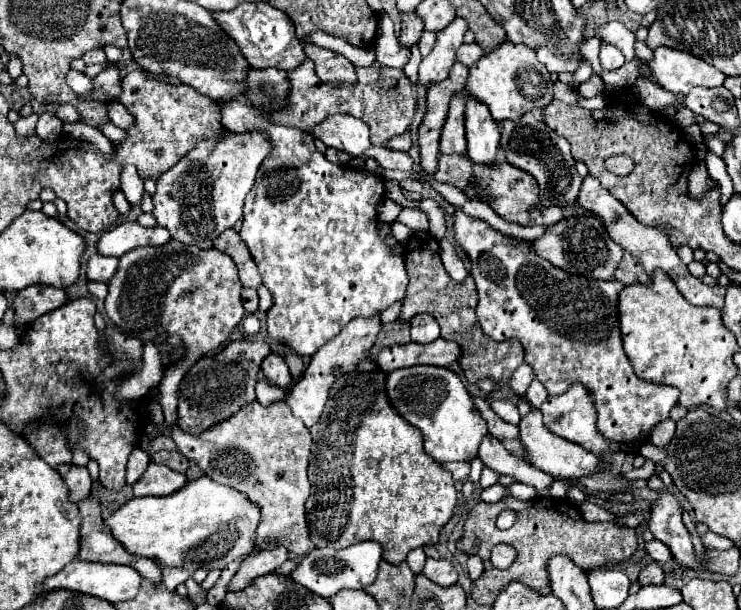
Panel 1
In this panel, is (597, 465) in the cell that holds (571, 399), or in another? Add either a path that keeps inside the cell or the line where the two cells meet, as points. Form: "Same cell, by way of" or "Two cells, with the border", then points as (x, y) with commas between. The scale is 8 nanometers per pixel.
Two cells, with the border (556, 435), (560, 435), (563, 439), (581, 445), (587, 451), (599, 455)

